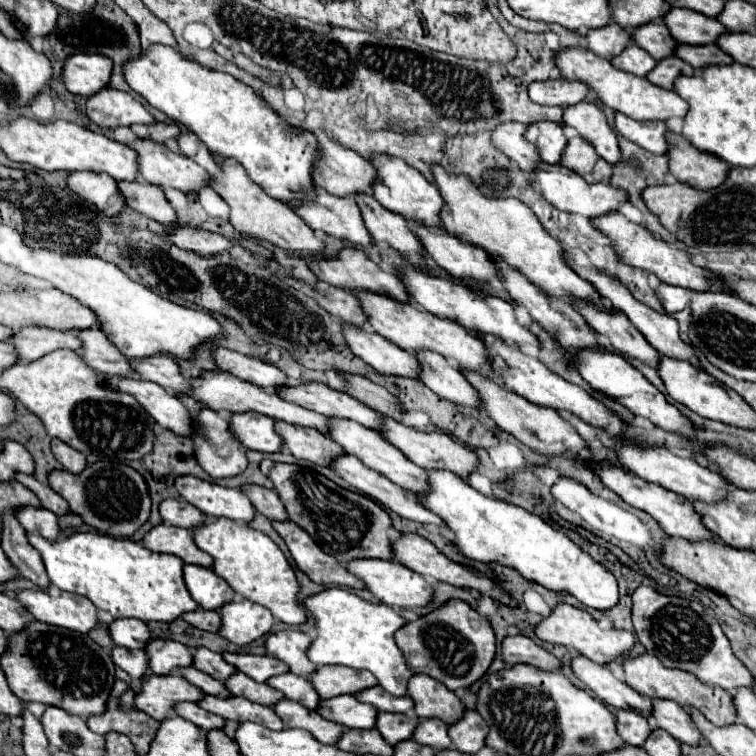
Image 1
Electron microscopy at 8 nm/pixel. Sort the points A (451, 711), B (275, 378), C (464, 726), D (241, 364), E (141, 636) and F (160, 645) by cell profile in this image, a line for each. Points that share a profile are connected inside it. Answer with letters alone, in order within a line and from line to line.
A
B D
C
E
F

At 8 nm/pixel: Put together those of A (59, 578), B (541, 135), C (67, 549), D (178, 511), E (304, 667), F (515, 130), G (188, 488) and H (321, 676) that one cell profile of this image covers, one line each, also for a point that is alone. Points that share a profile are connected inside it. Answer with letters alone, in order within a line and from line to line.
A C
B
D
E
F
G
H

